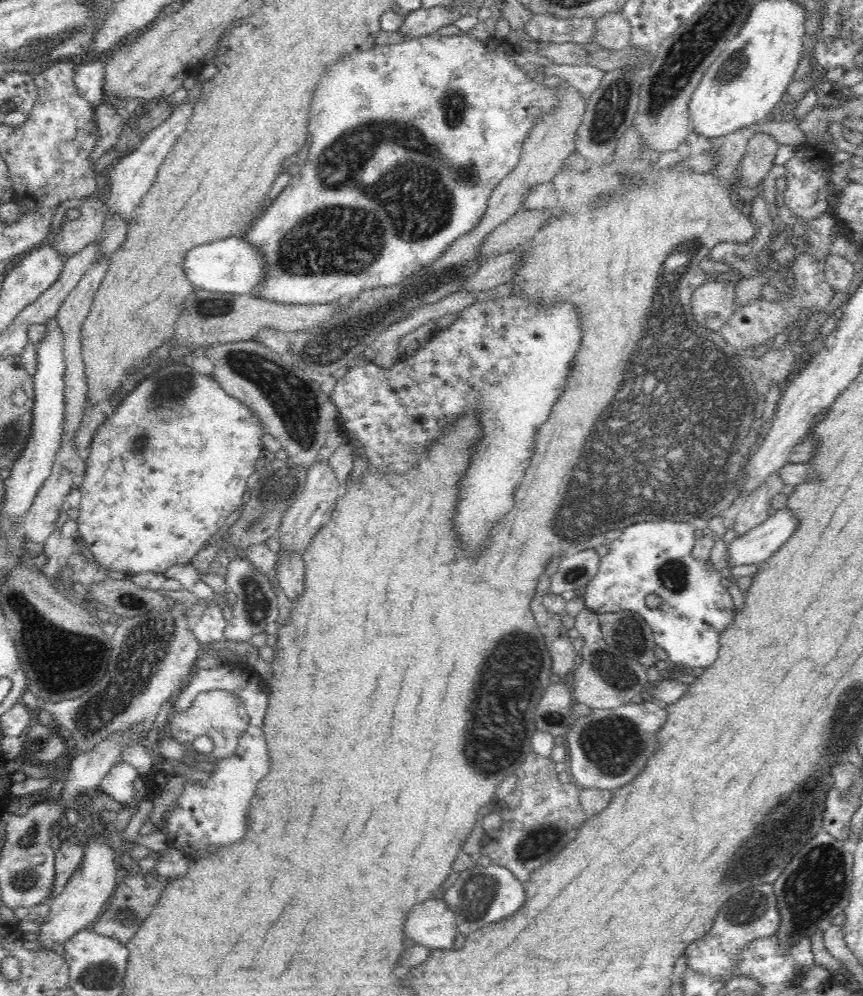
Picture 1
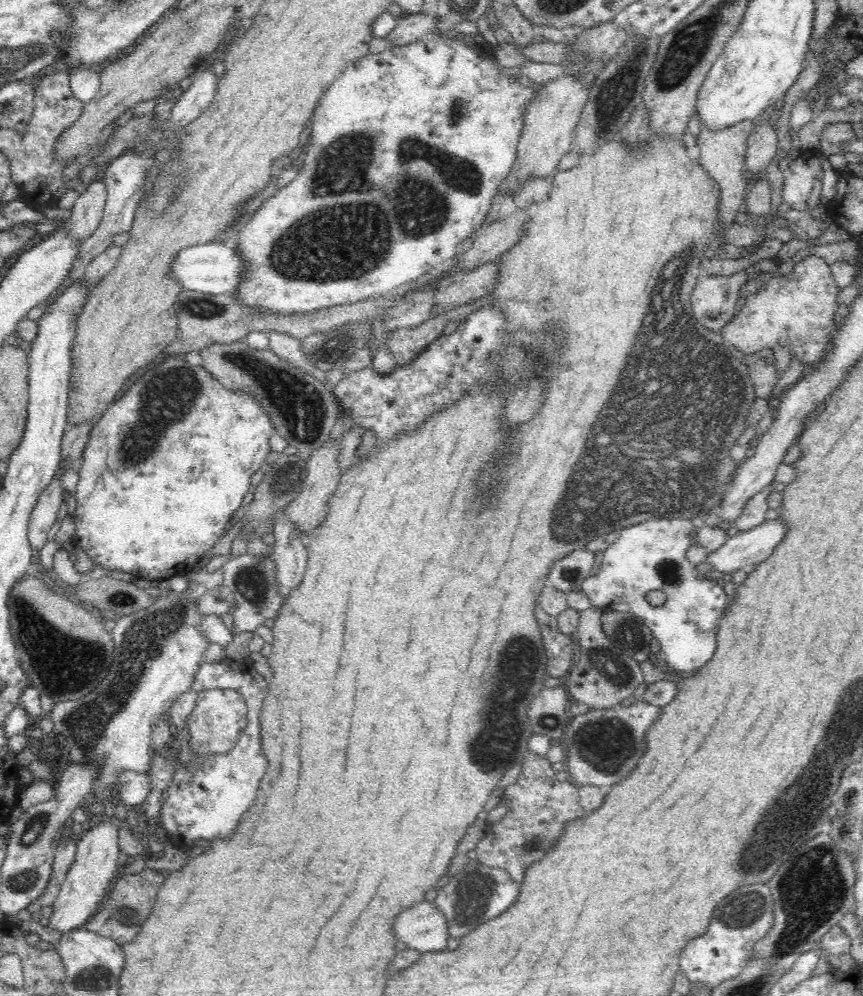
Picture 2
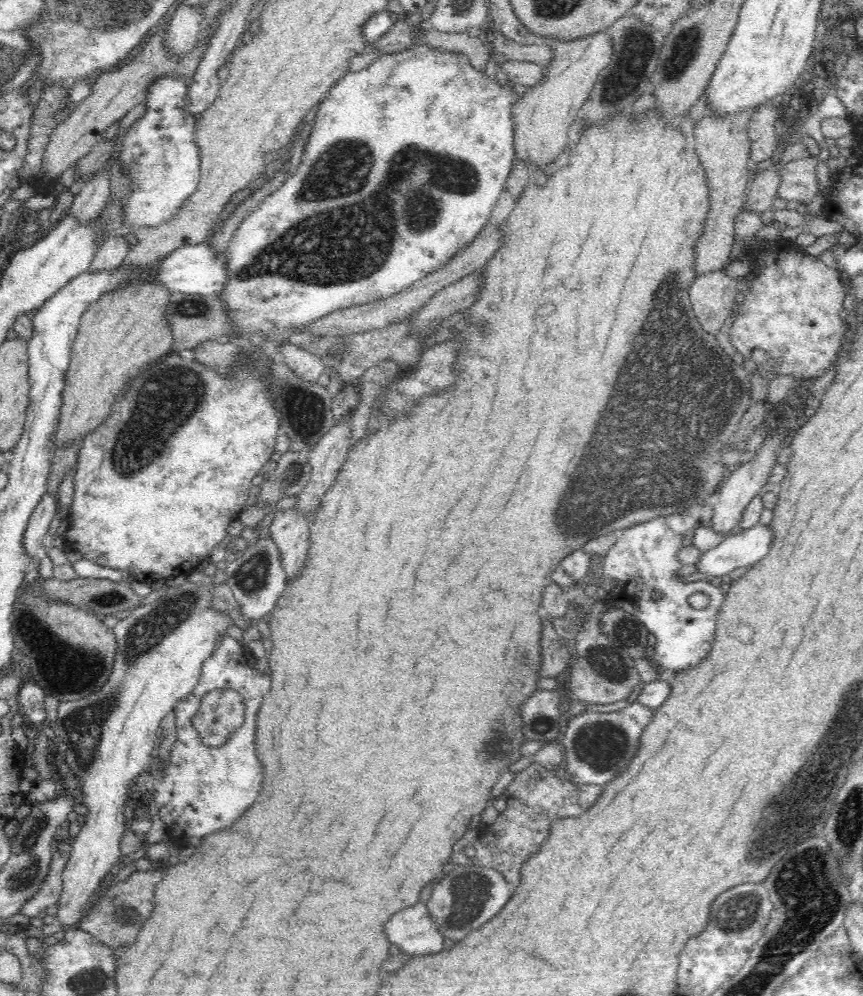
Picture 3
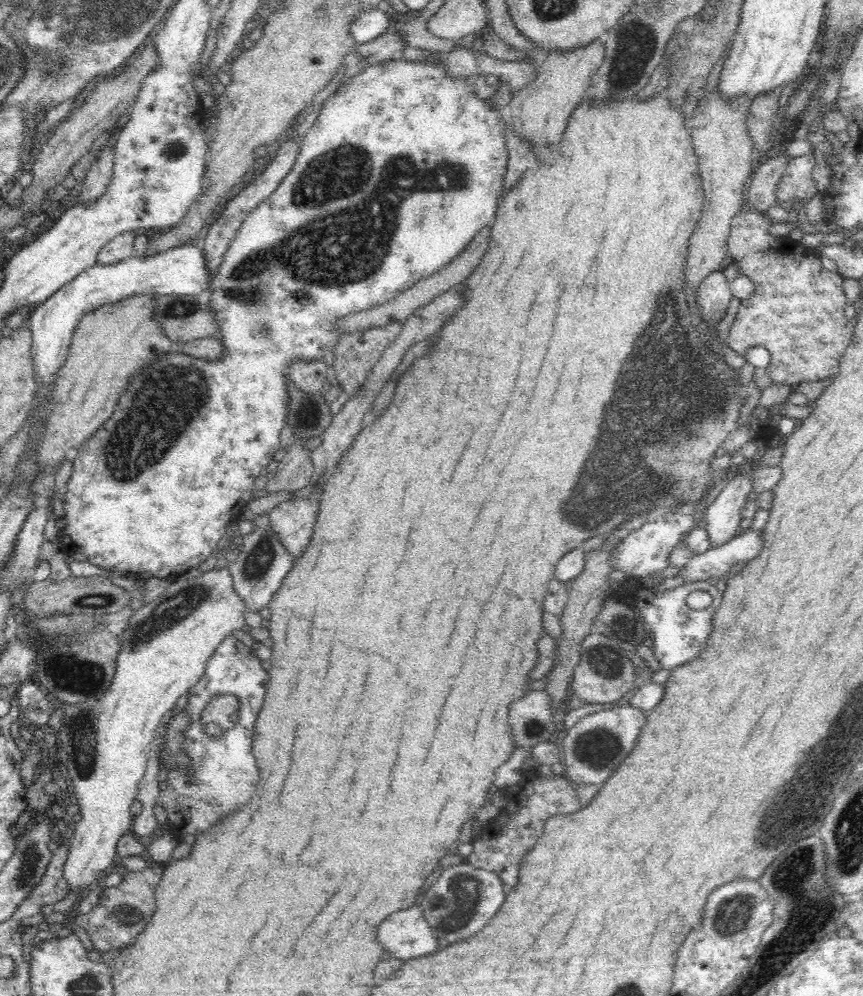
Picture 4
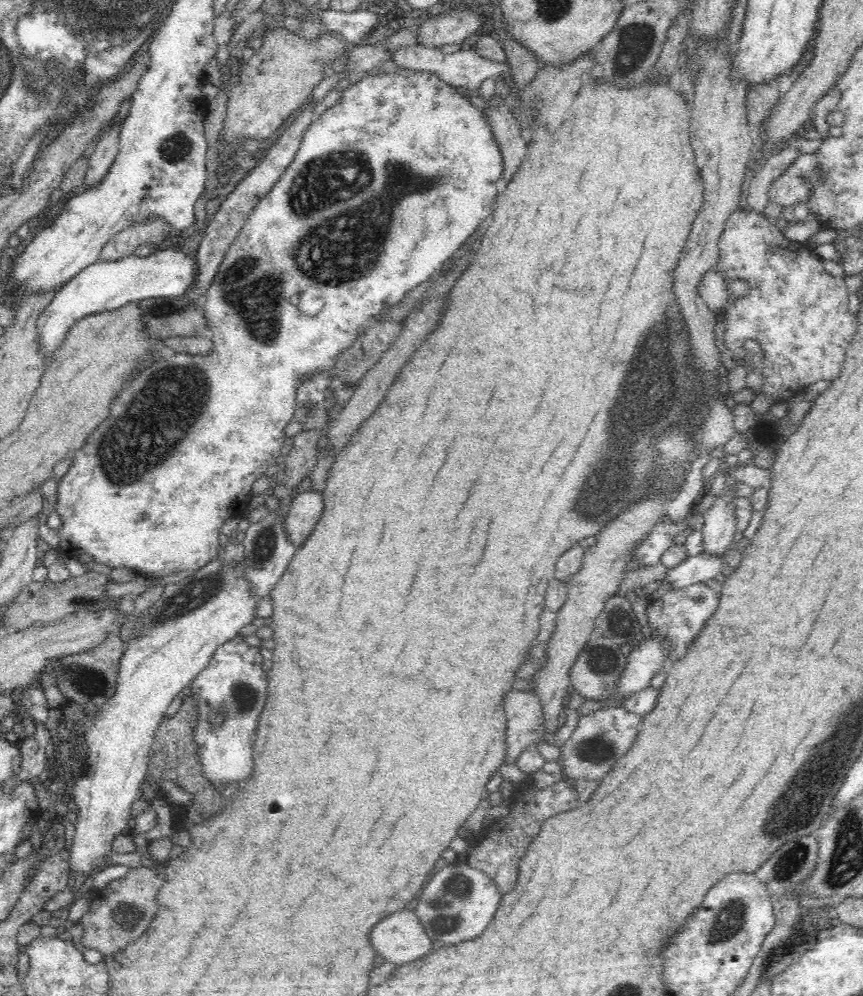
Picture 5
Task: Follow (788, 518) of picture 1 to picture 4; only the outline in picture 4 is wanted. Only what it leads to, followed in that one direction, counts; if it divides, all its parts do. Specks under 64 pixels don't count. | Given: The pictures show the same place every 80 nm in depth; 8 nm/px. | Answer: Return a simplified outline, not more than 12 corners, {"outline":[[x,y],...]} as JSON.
{"outline":[[743,531],[692,556],[679,575],[722,578],[761,553],[763,534]]}

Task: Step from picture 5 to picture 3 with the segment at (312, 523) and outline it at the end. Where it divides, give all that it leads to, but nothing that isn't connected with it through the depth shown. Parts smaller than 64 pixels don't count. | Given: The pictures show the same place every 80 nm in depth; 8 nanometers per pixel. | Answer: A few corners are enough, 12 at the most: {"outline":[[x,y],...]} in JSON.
{"outline":[[292,507],[269,529],[286,582],[301,573],[312,520]]}

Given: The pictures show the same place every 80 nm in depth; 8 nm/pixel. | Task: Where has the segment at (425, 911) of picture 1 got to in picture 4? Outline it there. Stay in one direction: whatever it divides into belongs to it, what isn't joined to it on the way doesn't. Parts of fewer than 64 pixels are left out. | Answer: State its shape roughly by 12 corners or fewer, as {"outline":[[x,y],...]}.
{"outline":[[415,905],[378,926],[378,942],[400,960],[439,949]]}

